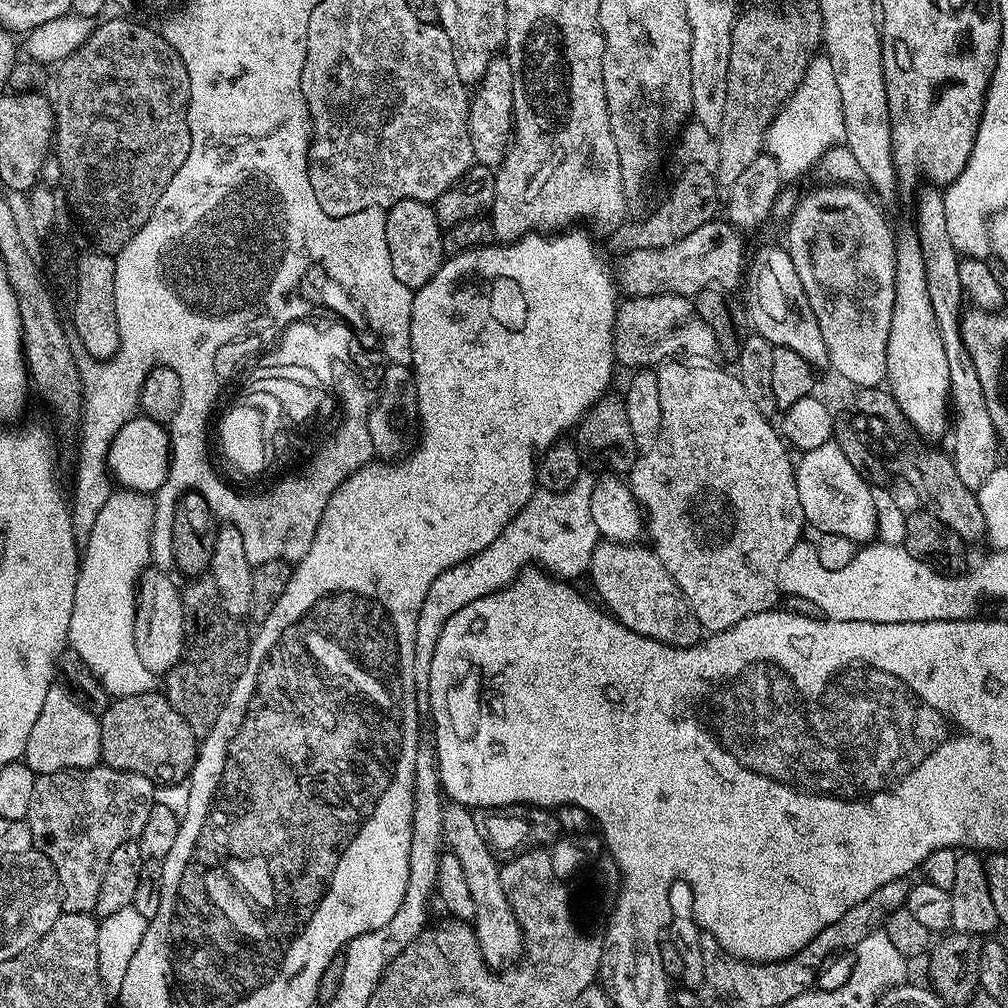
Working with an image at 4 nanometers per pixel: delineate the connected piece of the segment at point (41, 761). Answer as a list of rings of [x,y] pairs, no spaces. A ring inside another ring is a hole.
[[[54,686],[46,694],[46,702],[42,702],[42,710],[38,713],[38,718],[34,722],[34,726],[30,730],[30,738],[26,742],[26,750],[22,757],[23,763],[30,766],[30,770],[36,773],[37,776],[42,774],[54,774],[55,772],[65,772],[67,768],[94,768],[97,767],[98,761],[100,760],[100,722],[99,719],[92,712],[88,712],[84,709],[82,704],[79,704],[71,692],[68,691],[67,687]]]

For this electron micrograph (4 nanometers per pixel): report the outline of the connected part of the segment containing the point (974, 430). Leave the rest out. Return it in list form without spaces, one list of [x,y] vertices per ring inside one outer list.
[[[927,186],[916,196],[916,236],[914,242],[920,248],[922,262],[926,266],[926,290],[930,290],[930,306],[934,306],[934,318],[942,334],[942,350],[946,350],[946,366],[950,366],[950,396],[956,402],[956,430],[952,434],[950,455],[958,478],[967,488],[980,488],[986,478],[998,466],[996,460],[1002,451],[1002,445],[996,437],[994,423],[990,422],[986,401],[982,398],[982,387],[971,358],[964,348],[960,336],[960,319],[962,307],[960,300],[965,299],[962,282],[958,282],[958,266],[961,257],[954,242],[950,242],[950,230],[946,230],[946,202],[944,193],[939,187]]]

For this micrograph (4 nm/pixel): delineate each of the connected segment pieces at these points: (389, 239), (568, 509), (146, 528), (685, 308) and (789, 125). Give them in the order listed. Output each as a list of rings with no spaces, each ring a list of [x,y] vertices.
[[[403,200],[393,204],[386,212],[386,246],[390,246],[390,266],[394,266],[394,275],[402,286],[413,290],[426,286],[434,274],[444,265],[446,255],[443,250],[443,236],[445,229],[436,217],[435,207],[426,200]]]
[[[581,474],[572,488],[562,493],[537,490],[527,506],[513,518],[512,523],[506,526],[506,530],[502,530],[502,534],[498,534],[498,538],[494,538],[494,542],[490,542],[490,546],[486,546],[486,550],[474,554],[460,564],[455,564],[453,568],[438,574],[438,578],[434,578],[418,614],[416,645],[414,646],[414,678],[417,685],[427,685],[430,678],[430,658],[434,658],[434,646],[438,646],[442,626],[446,626],[446,622],[450,622],[450,618],[458,614],[462,606],[470,606],[470,602],[478,602],[478,598],[486,598],[490,594],[501,592],[503,588],[513,584],[529,566],[539,566],[560,578],[580,576],[583,572],[585,575],[591,569],[592,555],[597,544],[601,543],[602,537],[598,526],[594,526],[594,514],[590,514],[590,494],[594,490],[597,477],[588,475],[592,474]]]
[[[117,490],[104,498],[98,518],[82,544],[80,573],[74,590],[68,644],[108,691],[109,697],[137,696],[157,687],[157,677],[138,658],[134,622],[140,573],[152,556],[152,500],[148,494]]]
[[[662,292],[658,296],[634,296],[625,299],[623,303],[619,305],[616,312],[616,358],[621,365],[624,364],[631,370],[648,370],[653,366],[659,366],[670,360],[681,360],[684,362],[692,362],[699,358],[701,361],[708,362],[711,361],[711,356],[714,357],[719,353],[720,347],[718,342],[714,338],[714,330],[710,330],[710,326],[706,326],[706,322],[702,322],[702,318],[698,314],[695,303],[689,297],[686,296],[676,296],[673,292]]]
[[[817,54],[812,57],[798,90],[768,127],[766,152],[778,162],[781,177],[800,176],[808,167],[811,169],[817,165],[825,149],[832,145],[843,145],[845,138],[846,122],[842,122],[842,98],[838,98],[838,82],[834,82],[830,58]]]

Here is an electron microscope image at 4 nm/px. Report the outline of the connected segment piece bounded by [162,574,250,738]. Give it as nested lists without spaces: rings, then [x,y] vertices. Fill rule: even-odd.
[[[201,574],[187,583],[180,594],[184,615],[184,653],[163,677],[162,692],[168,697],[170,706],[186,718],[193,734],[203,738],[224,709],[230,690],[238,682],[242,670],[246,670],[250,632],[240,625],[243,623],[239,619],[224,611],[218,598],[218,586],[214,586],[211,575]]]

